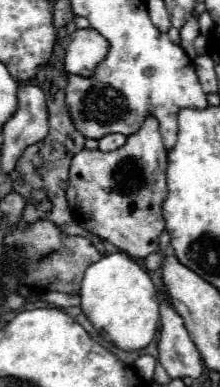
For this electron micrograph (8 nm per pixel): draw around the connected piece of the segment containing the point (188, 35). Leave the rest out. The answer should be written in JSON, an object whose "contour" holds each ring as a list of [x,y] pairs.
{"contour":[[[190,18],[190,20],[180,28],[180,38],[182,38],[180,46],[188,52],[190,58],[196,58],[196,52],[194,52],[192,42],[194,42],[194,38],[196,38],[198,34],[200,34],[200,28],[198,28],[198,20],[196,20],[196,18]]]}

